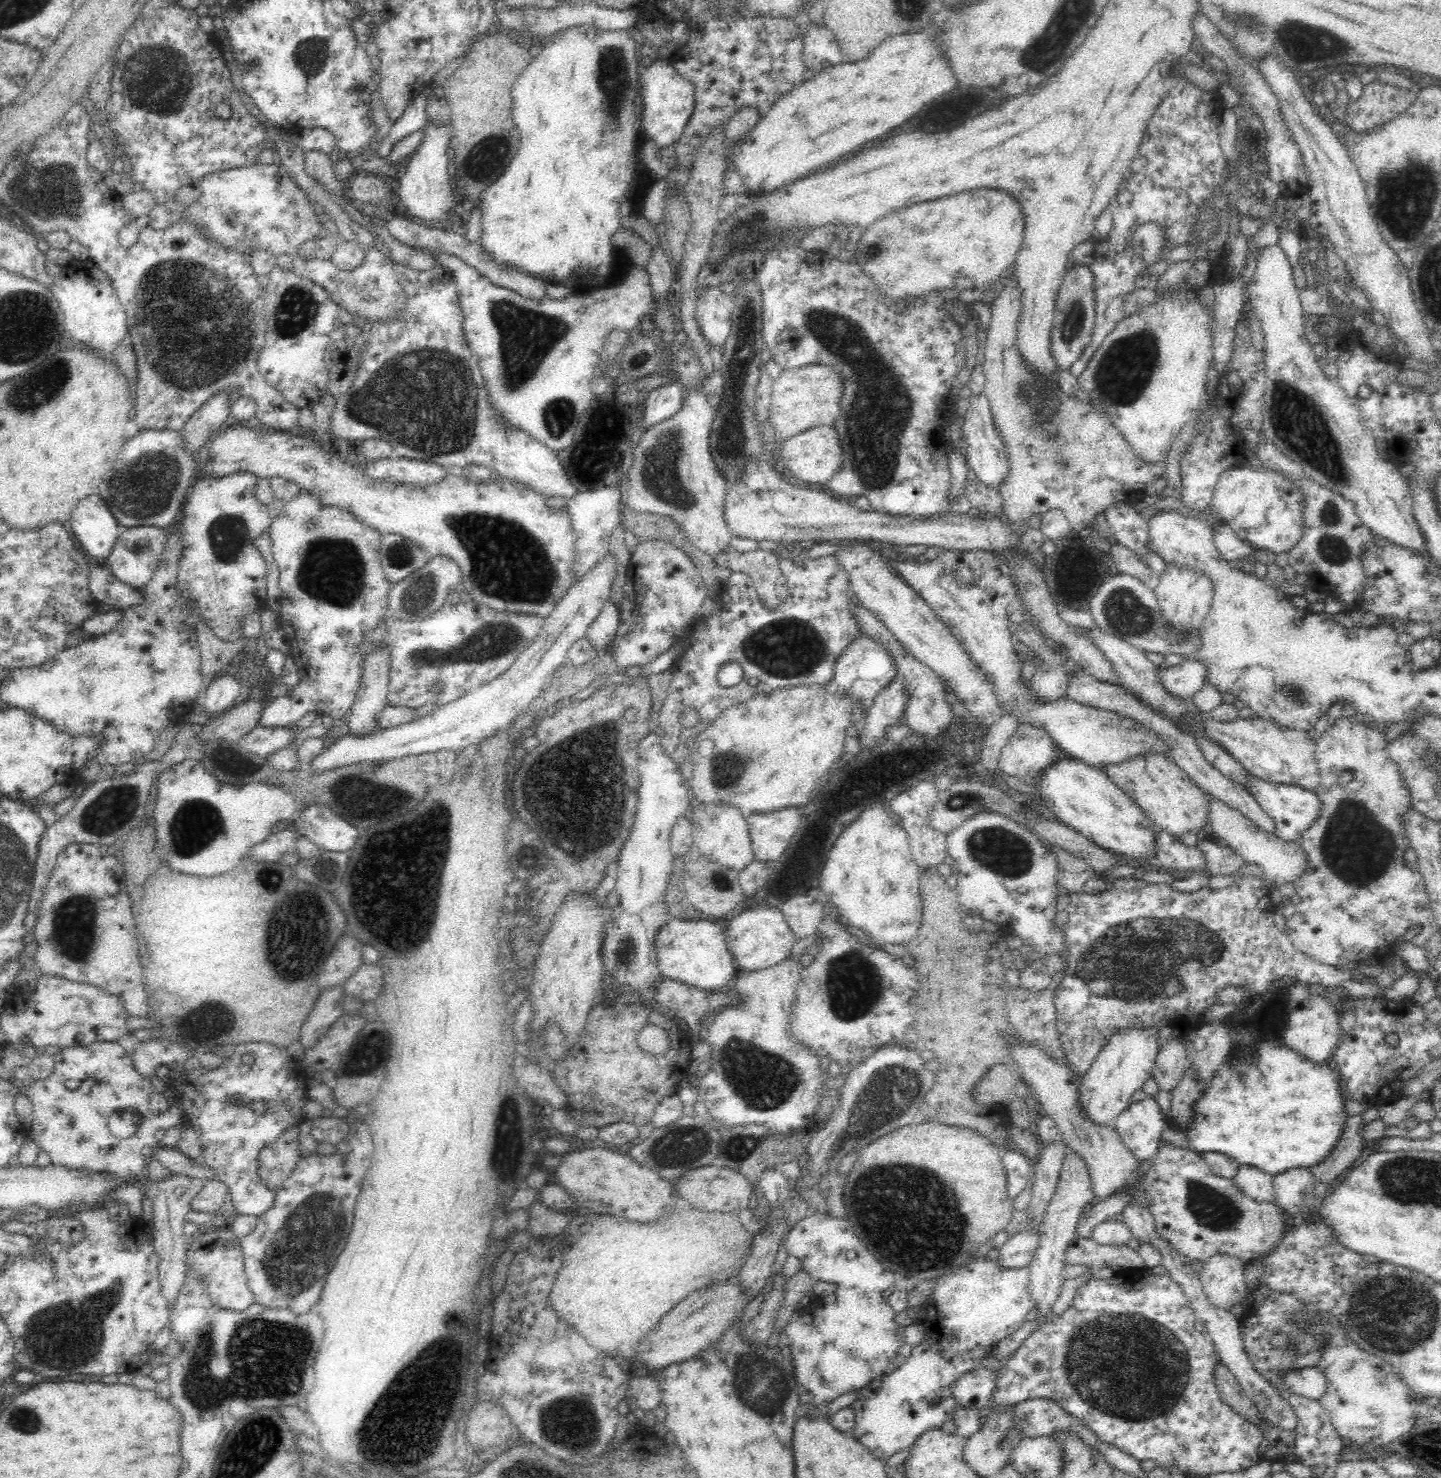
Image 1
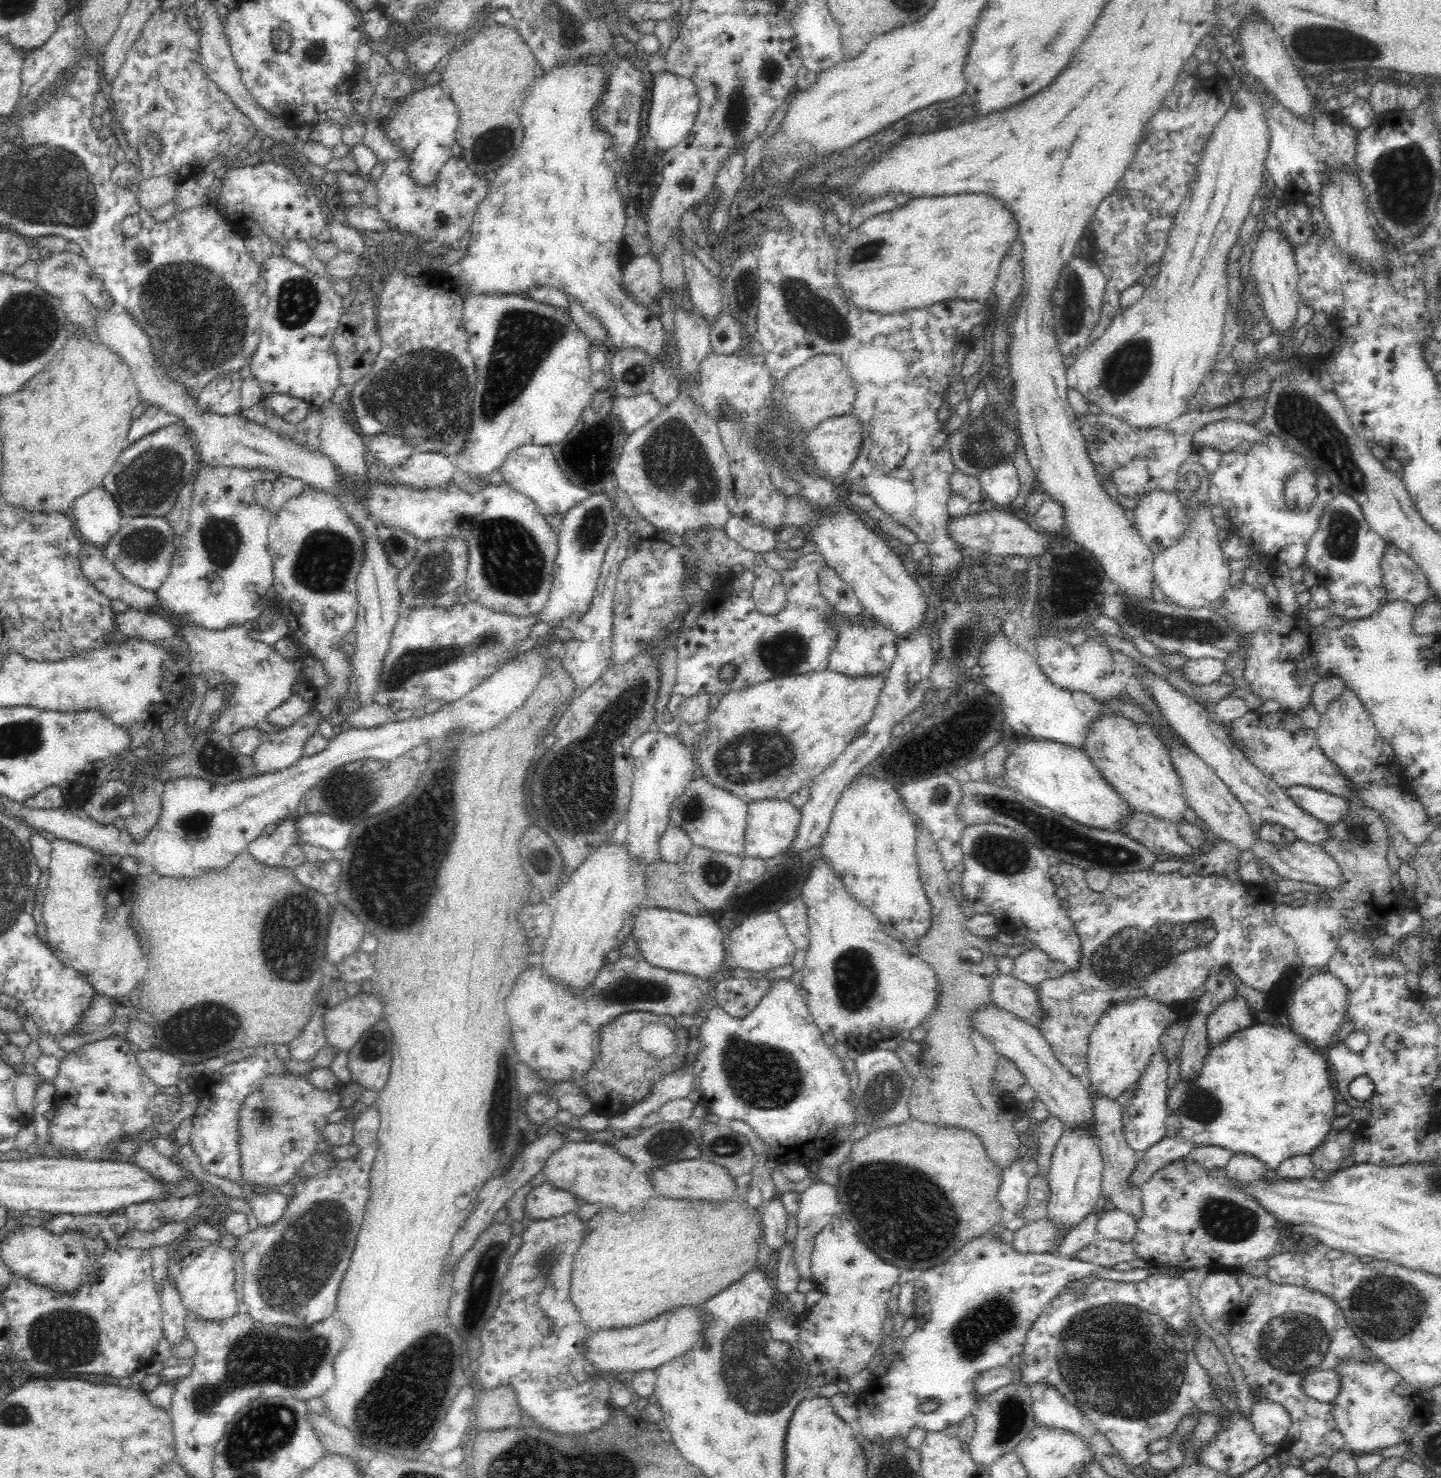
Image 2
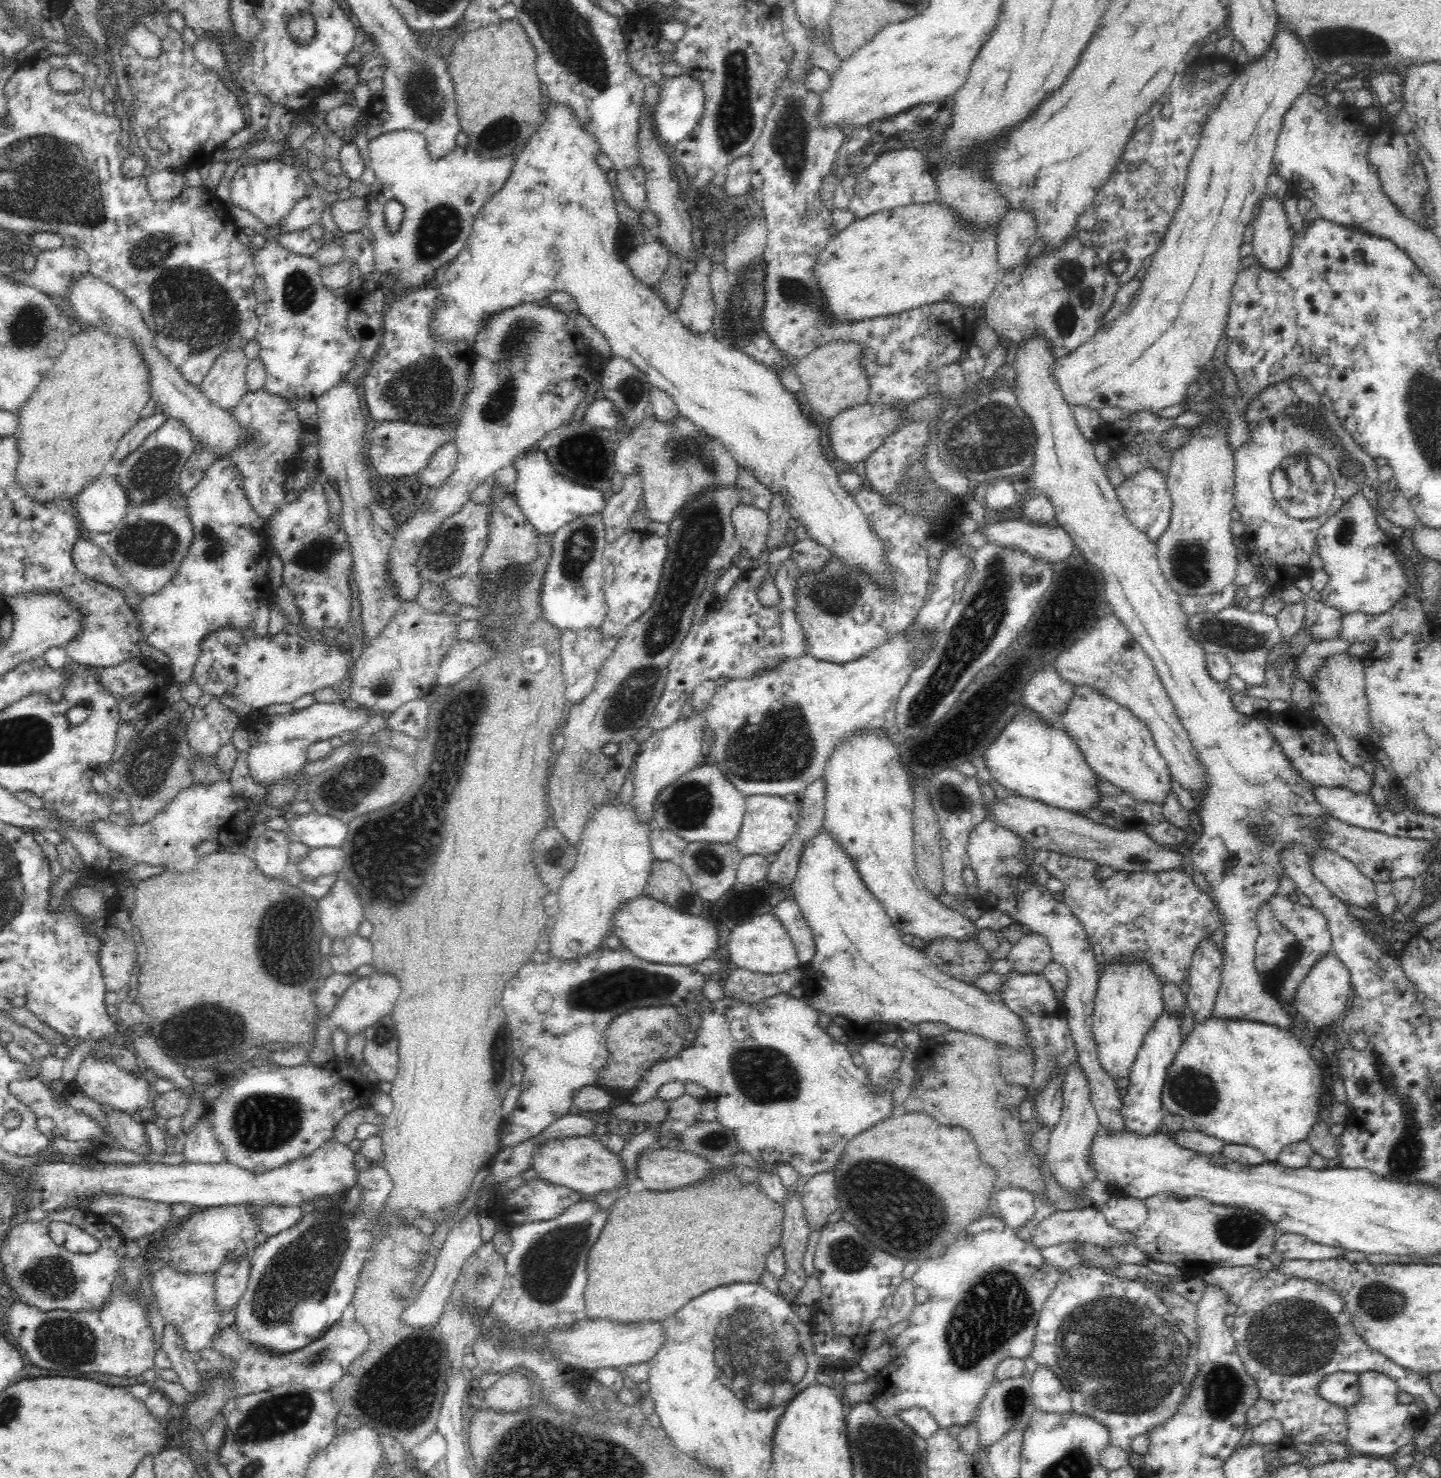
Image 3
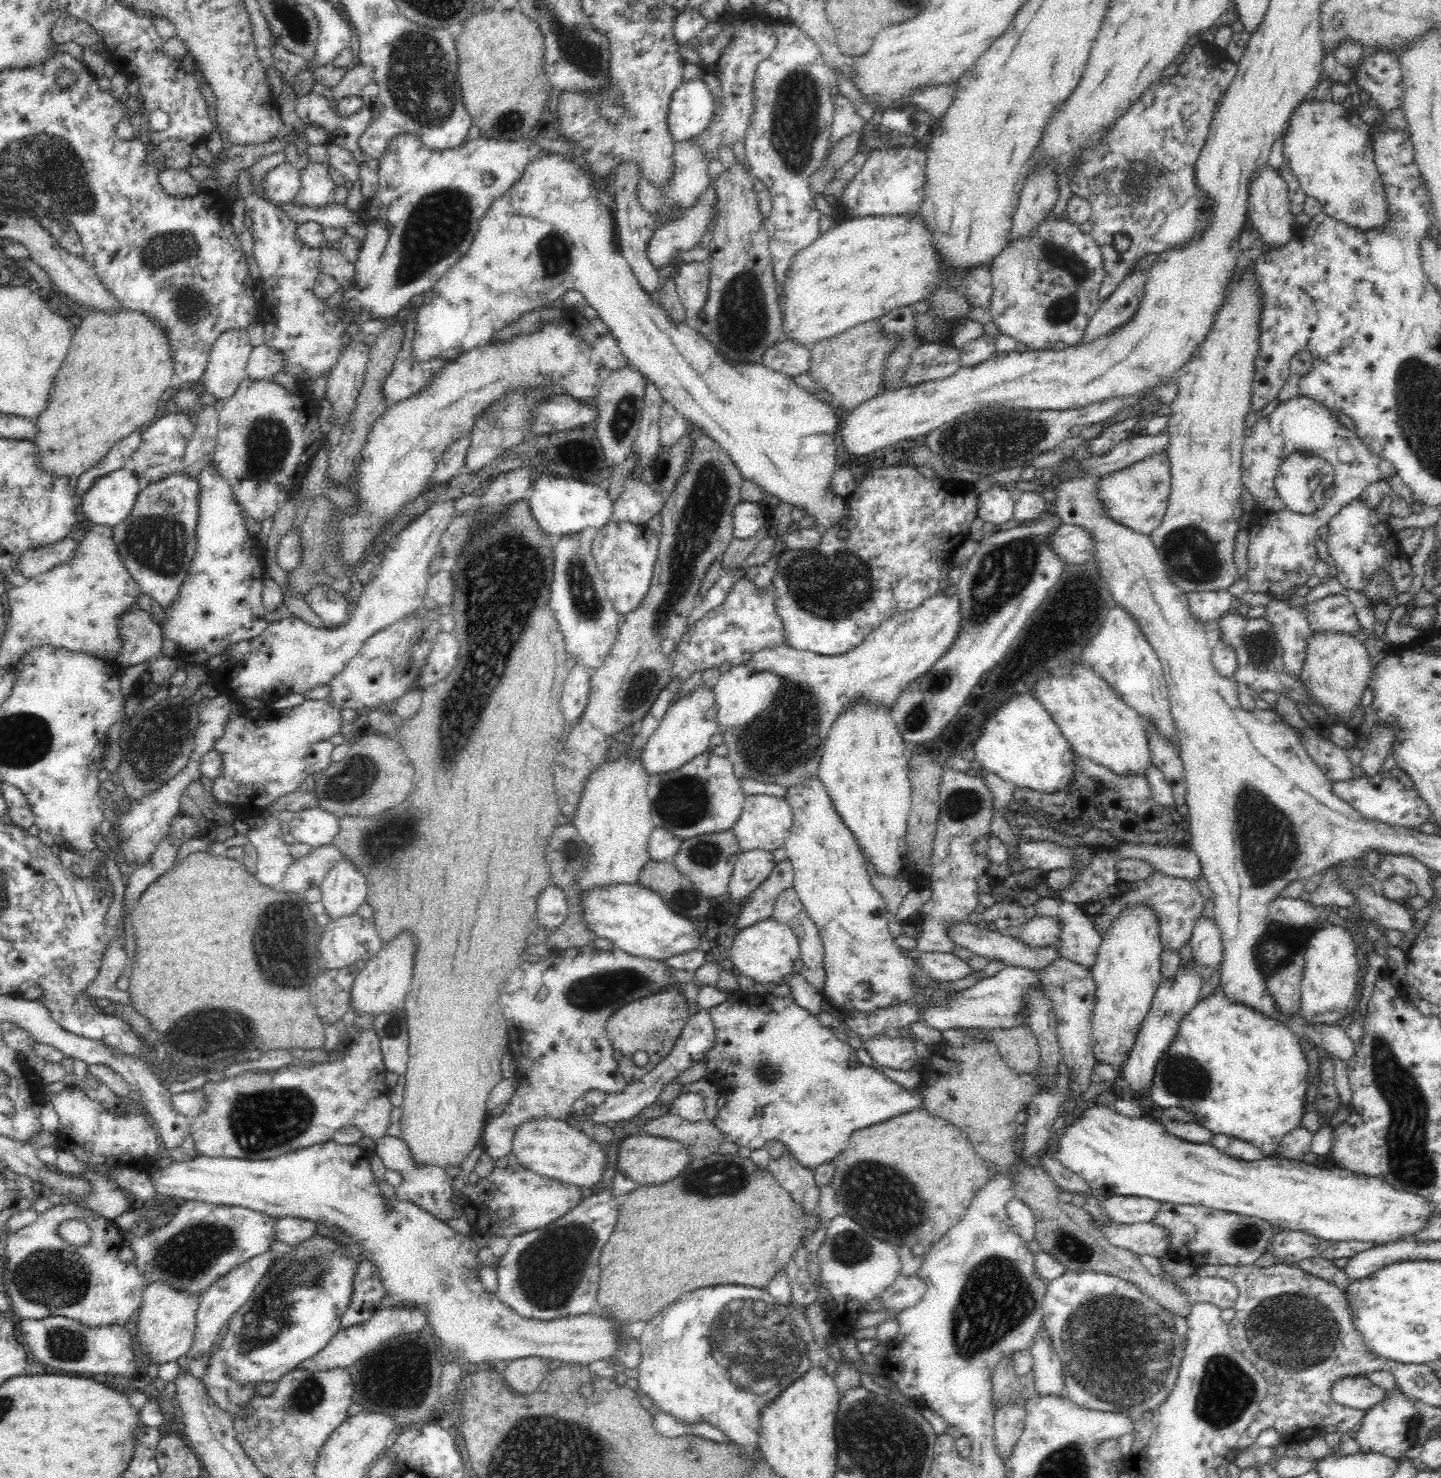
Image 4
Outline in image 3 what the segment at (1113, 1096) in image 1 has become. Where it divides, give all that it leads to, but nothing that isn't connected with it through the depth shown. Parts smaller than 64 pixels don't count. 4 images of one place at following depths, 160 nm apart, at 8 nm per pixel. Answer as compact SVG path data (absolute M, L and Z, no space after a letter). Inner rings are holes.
M1112 964L1103 968L1093 1010L1092 1036L1096 1042L1098 1062L1114 1082L1125 1084L1144 1037L1155 1027L1157 1018L1164 1011L1163 988L1158 977L1150 972L1150 967L1145 964Z

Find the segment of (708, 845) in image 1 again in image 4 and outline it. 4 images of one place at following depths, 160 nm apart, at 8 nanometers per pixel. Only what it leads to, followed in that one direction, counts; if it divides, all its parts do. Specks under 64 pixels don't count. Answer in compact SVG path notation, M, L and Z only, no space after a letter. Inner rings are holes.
M709 750L695 756L681 769L649 777L647 797L654 826L688 840L690 837L732 830L740 820L747 795L734 775L732 763Z

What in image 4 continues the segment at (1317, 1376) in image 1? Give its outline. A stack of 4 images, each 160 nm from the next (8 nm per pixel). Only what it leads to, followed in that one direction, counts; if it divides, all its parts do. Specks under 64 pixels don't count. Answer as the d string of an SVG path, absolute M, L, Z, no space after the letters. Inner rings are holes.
M1344 1376L1330 1386L1330 1395L1336 1404L1364 1411L1380 1402L1384 1391L1373 1385L1368 1377Z

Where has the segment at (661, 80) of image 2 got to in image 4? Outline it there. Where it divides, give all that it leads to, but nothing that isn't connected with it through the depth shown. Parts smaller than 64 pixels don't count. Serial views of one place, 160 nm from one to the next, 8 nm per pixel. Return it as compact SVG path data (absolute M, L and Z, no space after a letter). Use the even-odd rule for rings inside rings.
M683 80L672 93L666 116L673 142L690 141L706 130L714 110L715 98L703 80Z

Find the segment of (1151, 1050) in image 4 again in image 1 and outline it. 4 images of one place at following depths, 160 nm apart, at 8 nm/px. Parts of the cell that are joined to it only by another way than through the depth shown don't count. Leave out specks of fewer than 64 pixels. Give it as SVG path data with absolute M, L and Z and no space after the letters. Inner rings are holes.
M1152 1097L1137 1103L1130 1103L1130 1106L1114 1122L1114 1129L1120 1135L1124 1146L1140 1163L1148 1162L1156 1157L1161 1146L1161 1132L1165 1127L1166 1122L1162 1118L1162 1111L1160 1111L1156 1099Z

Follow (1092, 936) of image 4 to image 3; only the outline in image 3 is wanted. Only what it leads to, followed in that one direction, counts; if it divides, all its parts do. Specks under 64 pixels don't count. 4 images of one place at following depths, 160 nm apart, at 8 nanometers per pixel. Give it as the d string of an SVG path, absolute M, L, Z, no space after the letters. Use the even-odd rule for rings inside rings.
M984 820L972 828L968 836L966 853L968 853L968 866L975 874L974 885L978 895L972 898L971 902L984 913L996 910L1006 914L1017 924L1026 924L1032 933L1048 941L1053 962L1059 963L1067 972L1068 984L1062 1003L1076 1045L1077 1062L1088 1081L1088 1095L1096 1109L1099 1127L1110 1133L1121 1133L1126 1131L1125 1120L1121 1115L1123 1097L1118 1093L1119 1084L1114 1082L1114 1079L1100 1066L1096 1054L1096 1042L1092 1036L1093 1010L1099 981L1092 947L1080 921L1076 920L1068 906L1056 901L1054 895L1044 885L1038 884L1031 877L1028 870L1032 863L1024 863L1025 847L1024 840L1018 834L990 820Z

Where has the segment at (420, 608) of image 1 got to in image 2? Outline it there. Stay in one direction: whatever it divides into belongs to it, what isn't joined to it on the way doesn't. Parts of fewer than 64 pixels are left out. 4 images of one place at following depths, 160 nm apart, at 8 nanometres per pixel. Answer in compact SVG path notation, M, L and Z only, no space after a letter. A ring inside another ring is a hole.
M454 537L420 542L415 559L397 576L396 586L400 593L400 601L403 602L402 607L432 609L436 598L460 588L460 584L464 584L466 578L467 556L466 543Z

